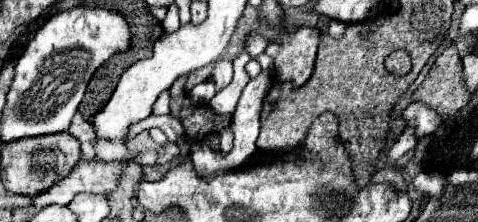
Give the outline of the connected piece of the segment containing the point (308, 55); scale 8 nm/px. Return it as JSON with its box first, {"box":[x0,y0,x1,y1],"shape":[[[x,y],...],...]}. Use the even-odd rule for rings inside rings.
{"box":[265,27,319,85],"shape":[[[301,27],[301,31],[287,33],[283,43],[271,43],[265,53],[275,61],[275,79],[303,85],[311,77],[317,45],[319,31],[311,27]]]}

